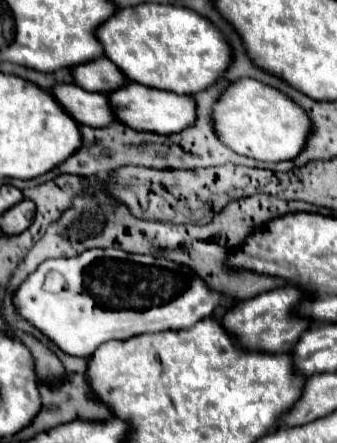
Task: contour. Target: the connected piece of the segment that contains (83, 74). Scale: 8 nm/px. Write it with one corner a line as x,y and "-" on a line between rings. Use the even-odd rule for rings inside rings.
104,57
76,65
70,69
70,73
72,73
74,85
96,93
110,93
116,87
122,87
124,83
128,83
126,77
114,67
114,63
110,63

